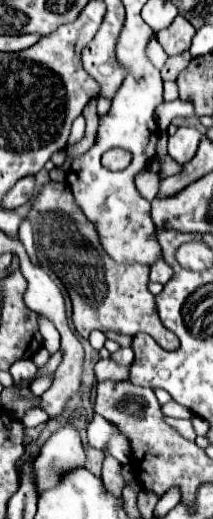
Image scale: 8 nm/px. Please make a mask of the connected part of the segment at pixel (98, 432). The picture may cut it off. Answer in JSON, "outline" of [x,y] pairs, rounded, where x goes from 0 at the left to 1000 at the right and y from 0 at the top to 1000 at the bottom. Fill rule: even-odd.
{"outline":[[[446,798],[408,825],[408,840],[418,840],[418,855],[437,863],[493,867],[531,882],[549,882],[568,894],[606,894],[606,875],[615,875],[606,844],[521,813],[502,813],[493,805]]]}

